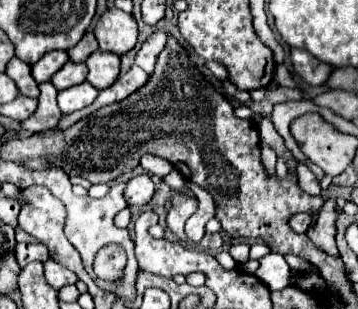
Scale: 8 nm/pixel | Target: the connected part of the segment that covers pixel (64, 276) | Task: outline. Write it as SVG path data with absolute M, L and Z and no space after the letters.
M45 260L43 262L43 268L45 268L45 280L49 282L49 286L53 286L55 290L59 290L61 286L67 286L67 284L75 284L77 282L77 276L71 272L71 270L65 270L65 266L57 264L55 260Z

